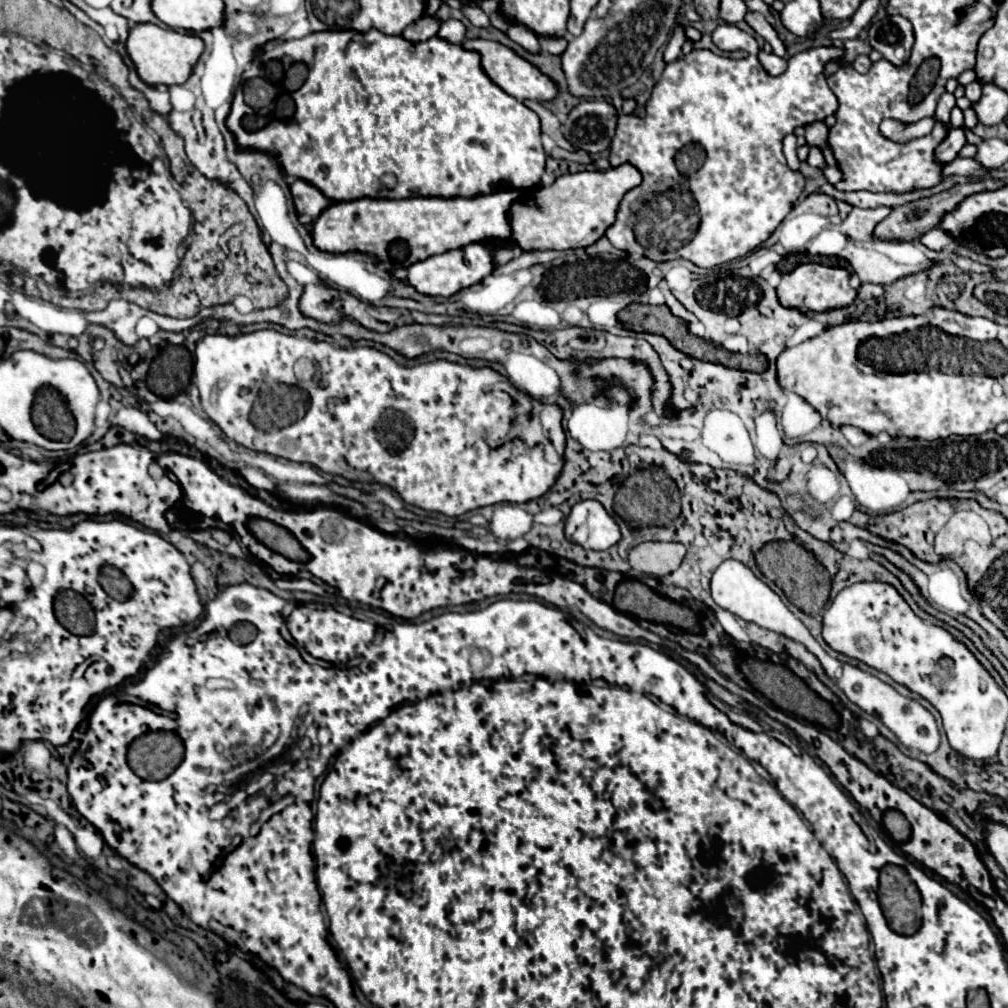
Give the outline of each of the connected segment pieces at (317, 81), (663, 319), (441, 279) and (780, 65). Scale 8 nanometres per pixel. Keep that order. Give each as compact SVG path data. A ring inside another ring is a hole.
M355 30L313 32L301 40L285 40L273 48L265 48L243 78L265 76L265 68L271 60L281 62L285 70L295 62L305 62L309 68L305 84L295 90L295 126L281 126L289 128L287 132L275 132L273 126L265 130L263 124L243 130L243 118L257 112L243 102L241 94L235 94L225 126L241 148L253 148L275 156L287 176L313 184L329 200L343 202L365 196L453 198L481 196L481 192L497 192L497 188L539 186L541 174L545 172L545 152L537 114L495 86L483 72L479 54L465 50L461 44L451 44L437 36L413 44L401 36L387 36L379 30L369 30L365 34ZM385 174L393 174L397 180L391 190L385 190L381 182Z
M629 304L617 314L617 318L625 328L633 332L649 332L665 336L677 350L697 360L705 360L707 354L713 354L713 342L705 342L689 334L685 322L673 316L665 304L663 306Z
M469 244L465 248L457 248L457 250L449 250L437 256L429 256L423 262L411 264L407 268L407 278L405 282L411 284L417 292L425 294L425 296L443 296L449 298L453 294L457 294L459 290L473 286L477 282L481 282L485 276L491 274L493 270L493 254L495 254L495 246L493 244Z
M763 50L759 52L759 62L761 66L771 74L771 76L781 76L781 72L785 72L787 62L775 54L765 54Z

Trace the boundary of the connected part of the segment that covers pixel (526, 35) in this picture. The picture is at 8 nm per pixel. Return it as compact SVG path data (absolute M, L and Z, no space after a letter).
M511 24L509 30L507 30L507 36L509 36L515 44L519 44L523 50L527 50L527 52L531 52L531 54L541 54L541 46L539 46L537 36L535 36L531 30L527 30L525 26Z

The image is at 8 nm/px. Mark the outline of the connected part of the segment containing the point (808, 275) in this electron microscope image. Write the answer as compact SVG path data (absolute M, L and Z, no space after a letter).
M801 264L793 272L783 274L777 286L779 304L785 308L805 308L811 312L829 312L833 308L847 308L857 298L857 288L851 286L851 272L845 268L831 268L821 264Z

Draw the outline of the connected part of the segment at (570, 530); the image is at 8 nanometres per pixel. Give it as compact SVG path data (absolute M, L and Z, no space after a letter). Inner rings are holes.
M583 500L583 502L577 502L577 504L575 504L573 508L571 508L571 512L569 512L569 516L565 518L565 536L567 536L567 540L571 540L571 542L577 542L577 544L581 544L581 546L583 546L585 550L607 550L607 548L611 548L611 546L615 546L615 544L617 544L617 542L621 540L621 532L619 532L619 526L617 526L617 522L615 522L615 520L613 520L613 518L611 518L611 516L609 516L607 512L605 512L605 508L603 508L603 506L601 506L599 502L595 502L595 500ZM579 528L585 528L585 540L583 540L583 542L577 542L577 540L575 540L575 534L577 534L577 530L579 530Z

